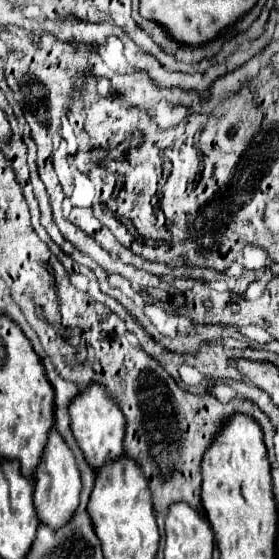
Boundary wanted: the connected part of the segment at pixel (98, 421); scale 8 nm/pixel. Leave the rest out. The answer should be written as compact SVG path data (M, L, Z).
M91 384L75 396L75 402L71 402L71 430L79 444L79 448L85 454L85 460L97 470L103 464L119 458L123 454L123 432L125 432L125 416L119 410L119 406L113 402L111 396L107 396L107 390L101 384Z

